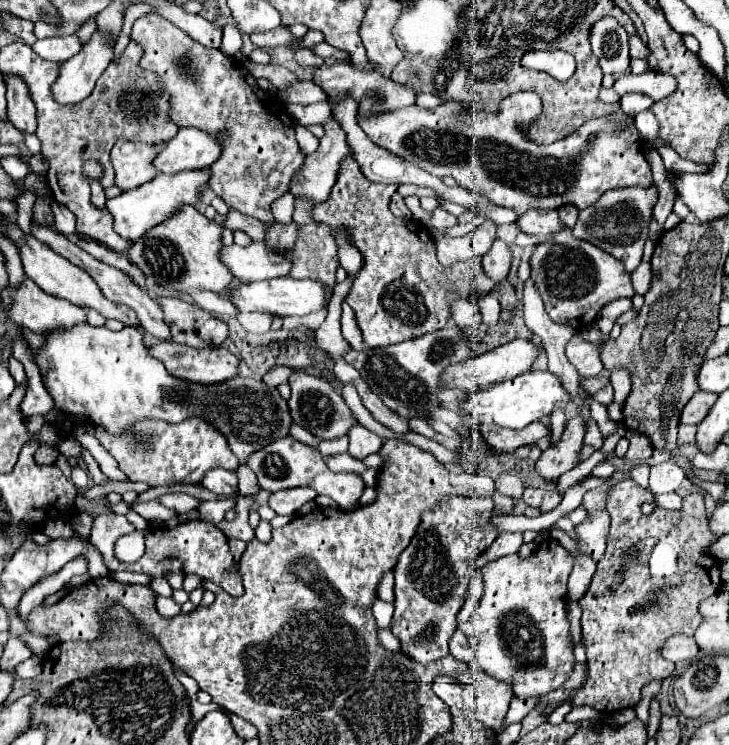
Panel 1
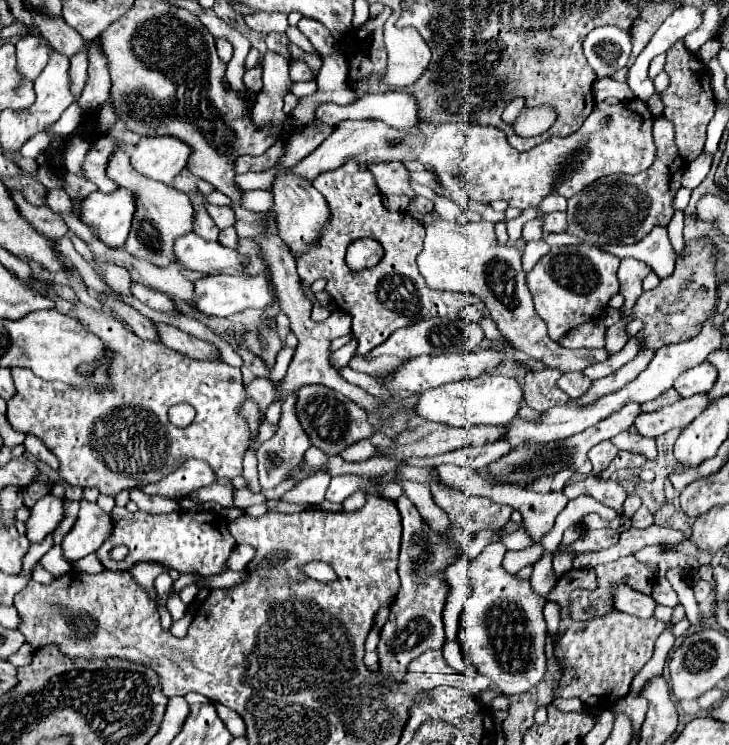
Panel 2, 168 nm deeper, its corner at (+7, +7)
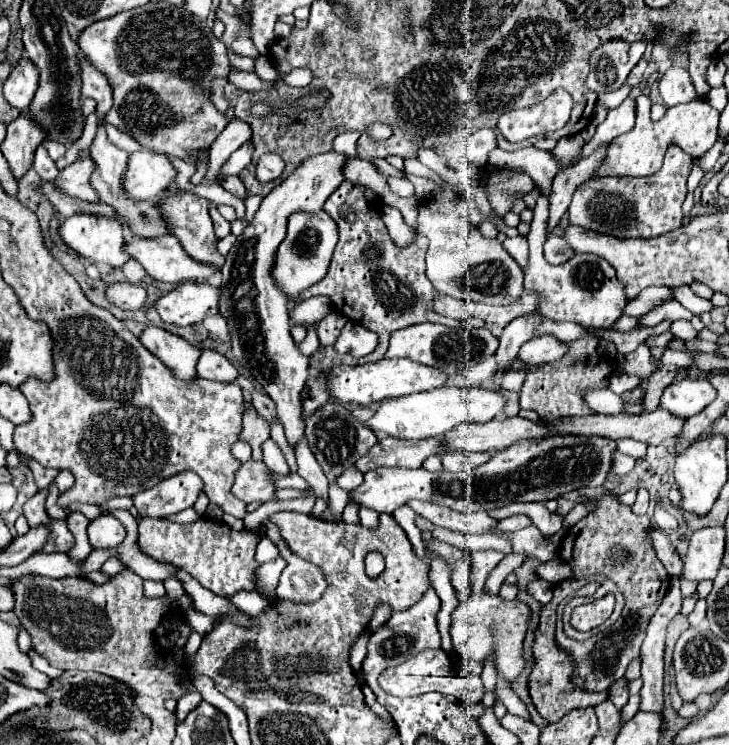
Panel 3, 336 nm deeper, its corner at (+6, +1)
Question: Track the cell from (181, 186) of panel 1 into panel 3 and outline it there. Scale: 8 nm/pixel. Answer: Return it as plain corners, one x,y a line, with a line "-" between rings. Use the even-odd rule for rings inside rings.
75,213
61,223
59,233
69,247
73,247
81,257
85,257
93,263
107,263
111,267
123,267
129,261
129,257
125,255
123,221
117,217
99,217
99,215
89,215
89,213

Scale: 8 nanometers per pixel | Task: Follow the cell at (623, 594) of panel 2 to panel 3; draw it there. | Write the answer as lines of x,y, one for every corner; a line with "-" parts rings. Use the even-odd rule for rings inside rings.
675,579
669,587
669,593
665,595
663,603
657,607
657,611
653,613
653,619
649,619
649,627
647,627
647,637
643,641
641,647
641,679
643,679
643,687
641,687
641,705
639,711
649,711
649,713
657,713
663,717
663,653
665,653
665,633
667,633
667,625
669,621
681,611
681,589
679,589
679,579

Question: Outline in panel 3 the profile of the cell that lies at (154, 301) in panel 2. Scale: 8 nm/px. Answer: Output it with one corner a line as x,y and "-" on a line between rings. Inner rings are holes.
117,283
117,285
109,285
107,299
121,309
143,309
147,295
141,285

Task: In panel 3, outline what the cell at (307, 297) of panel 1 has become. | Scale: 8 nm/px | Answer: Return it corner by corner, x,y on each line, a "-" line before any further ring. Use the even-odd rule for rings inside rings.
187,281
165,293
155,303
155,309
165,323
195,325
201,323
207,315
219,315
219,297
221,287

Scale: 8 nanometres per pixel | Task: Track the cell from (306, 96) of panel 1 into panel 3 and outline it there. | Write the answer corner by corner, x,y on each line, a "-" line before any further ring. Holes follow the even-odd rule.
247,141
247,143
243,143
243,145
229,157
229,161
221,167
221,173
217,175
217,179
227,177
227,175
237,175
245,165
251,163
251,155
253,155
253,143

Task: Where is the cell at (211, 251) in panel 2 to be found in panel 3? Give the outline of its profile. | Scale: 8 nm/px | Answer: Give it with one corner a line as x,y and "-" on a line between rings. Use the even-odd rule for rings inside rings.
165,235
159,239
133,237
129,239
125,249
131,257
141,261
145,271
157,281
207,281
219,271
219,267
209,267
195,263
195,259
189,259
189,255
181,251
181,243
175,235

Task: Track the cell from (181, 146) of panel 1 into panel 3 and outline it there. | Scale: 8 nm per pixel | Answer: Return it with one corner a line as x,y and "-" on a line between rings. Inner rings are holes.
141,149
129,155
123,187
127,195
137,201
153,199
159,197
175,181
175,175
177,169
167,155

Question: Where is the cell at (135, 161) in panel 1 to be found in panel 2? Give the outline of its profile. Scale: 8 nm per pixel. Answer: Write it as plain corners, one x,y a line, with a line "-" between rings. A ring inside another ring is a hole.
112,135
106,137
98,137
94,141
94,145
88,149
84,163
82,163
82,173
88,181
92,181
98,191
102,193
112,193
116,191
116,183
108,181
106,177
106,165
108,165
108,157
112,155
112,149
118,147
118,141

